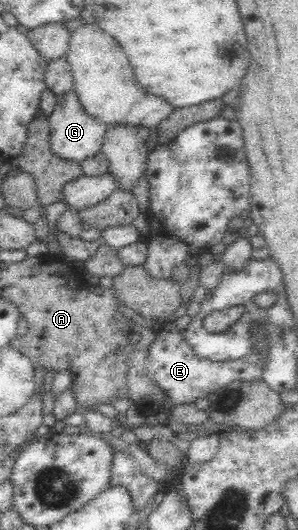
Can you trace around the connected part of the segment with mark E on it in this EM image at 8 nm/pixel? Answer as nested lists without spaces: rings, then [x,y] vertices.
[[[260,323],[250,325],[250,342],[252,347],[242,359],[225,362],[210,362],[198,357],[190,344],[184,340],[182,332],[178,328],[170,331],[164,330],[155,334],[154,341],[148,348],[147,372],[158,384],[158,387],[165,391],[165,395],[170,397],[174,405],[180,403],[194,404],[200,397],[204,398],[212,391],[220,389],[232,382],[253,382],[263,377],[263,367],[269,358],[270,345],[268,345],[268,335]]]

